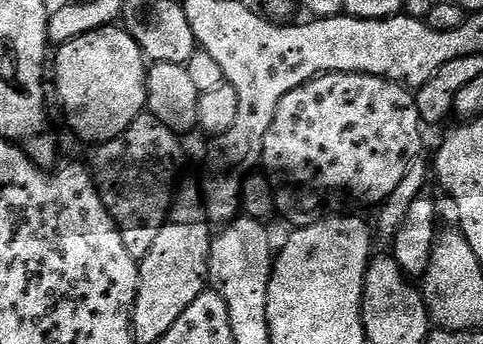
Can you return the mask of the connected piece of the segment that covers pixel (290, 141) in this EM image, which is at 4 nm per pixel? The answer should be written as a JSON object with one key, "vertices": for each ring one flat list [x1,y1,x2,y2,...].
{"vertices":[[328,72,284,94,276,106,272,126,264,134,261,167,274,188,274,206,290,226,315,224,331,214,354,210,357,204,381,205,408,174,411,160,422,148,424,125,418,116,415,93,396,80,362,76,359,72]]}

